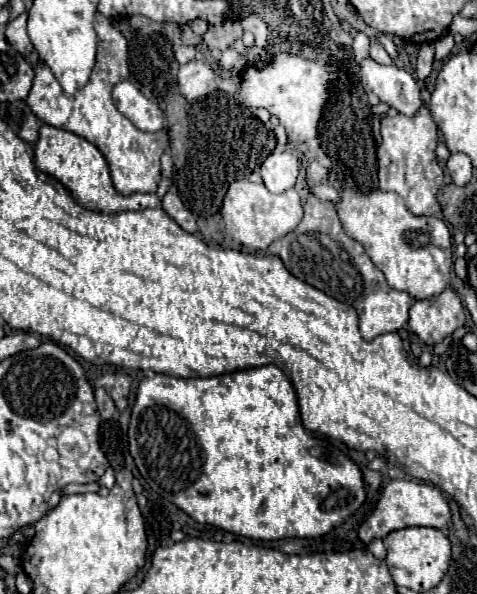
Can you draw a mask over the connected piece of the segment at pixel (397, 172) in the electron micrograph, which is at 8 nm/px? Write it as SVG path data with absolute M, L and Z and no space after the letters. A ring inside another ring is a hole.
M420 109L414 117L382 117L380 121L382 143L376 151L378 155L378 183L382 191L396 191L406 203L408 211L414 215L432 217L440 213L440 203L436 199L438 189L444 185L444 171L438 165L434 147L438 143L438 129L432 121L428 109Z

